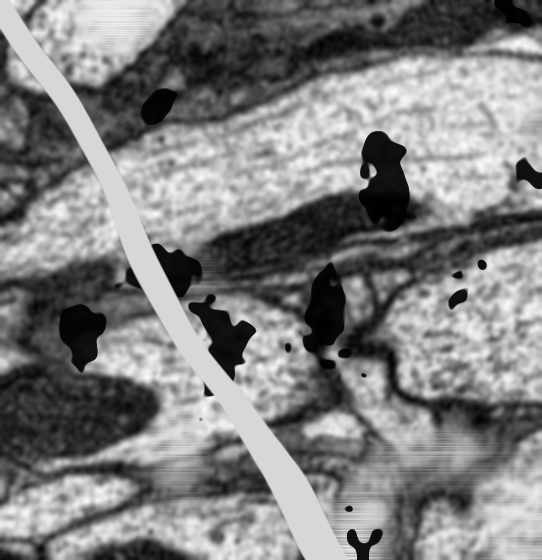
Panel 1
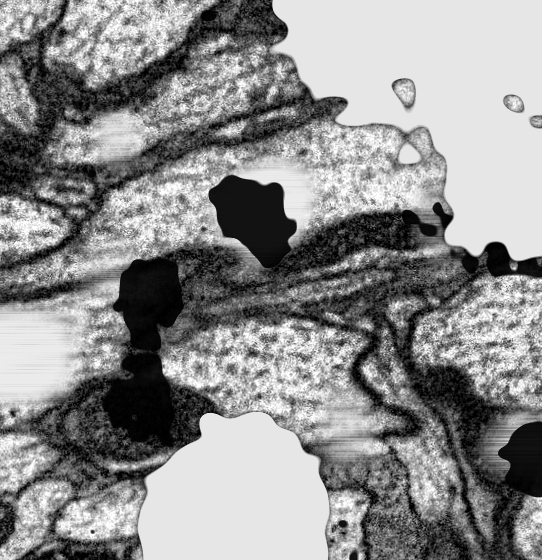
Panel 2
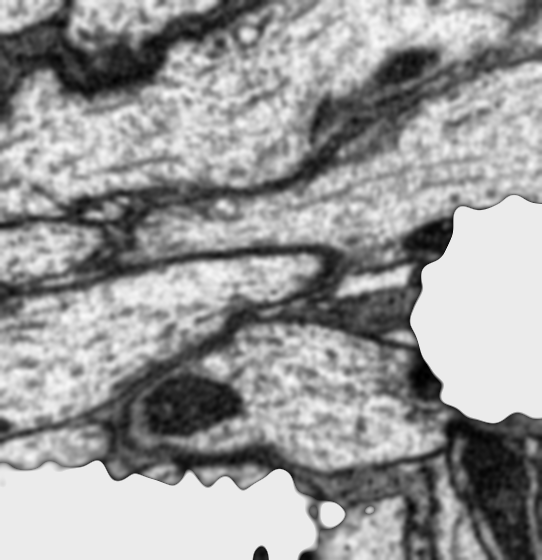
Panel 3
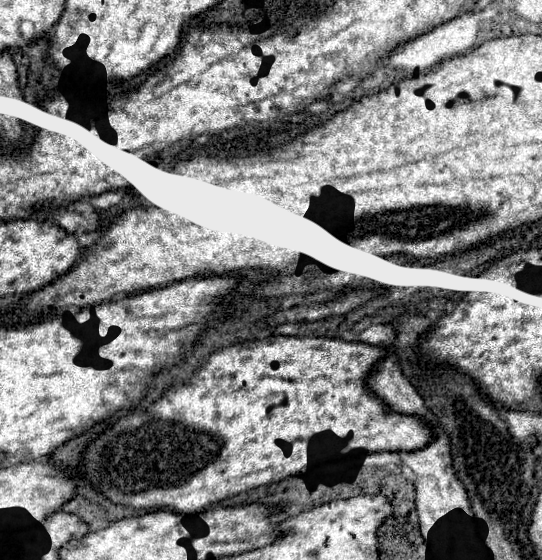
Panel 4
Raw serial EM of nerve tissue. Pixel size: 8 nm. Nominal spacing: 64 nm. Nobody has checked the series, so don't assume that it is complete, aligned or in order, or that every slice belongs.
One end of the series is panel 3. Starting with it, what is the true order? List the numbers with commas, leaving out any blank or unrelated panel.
3, 4, 2, 1

